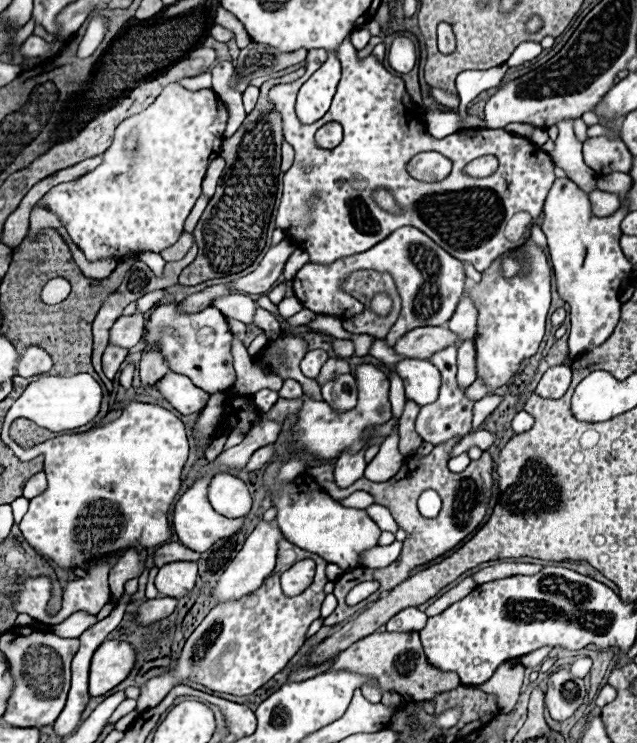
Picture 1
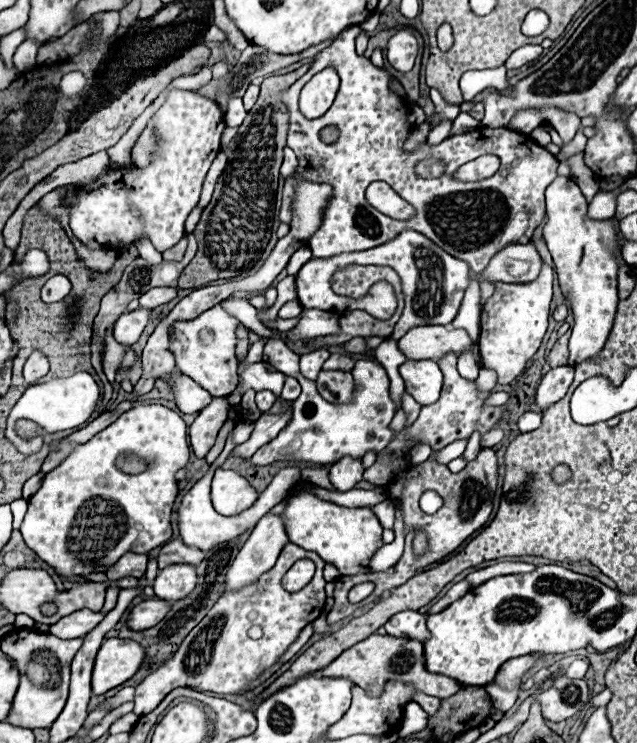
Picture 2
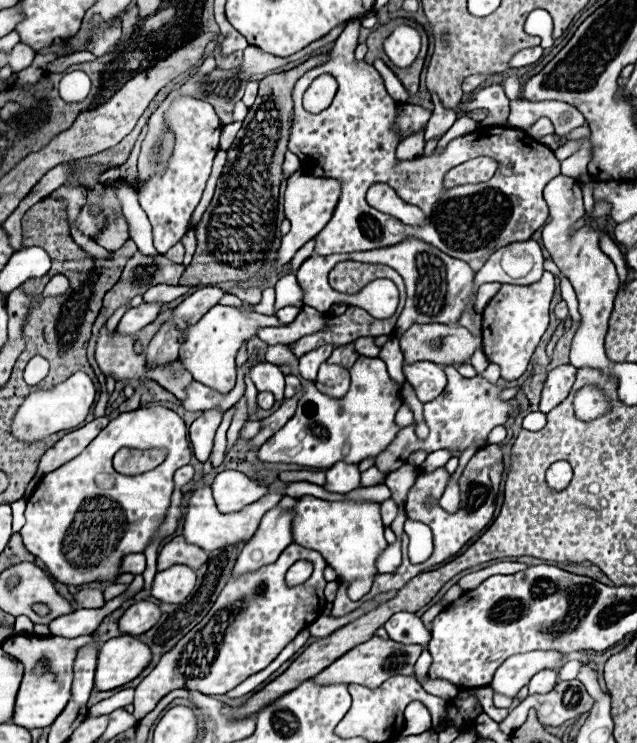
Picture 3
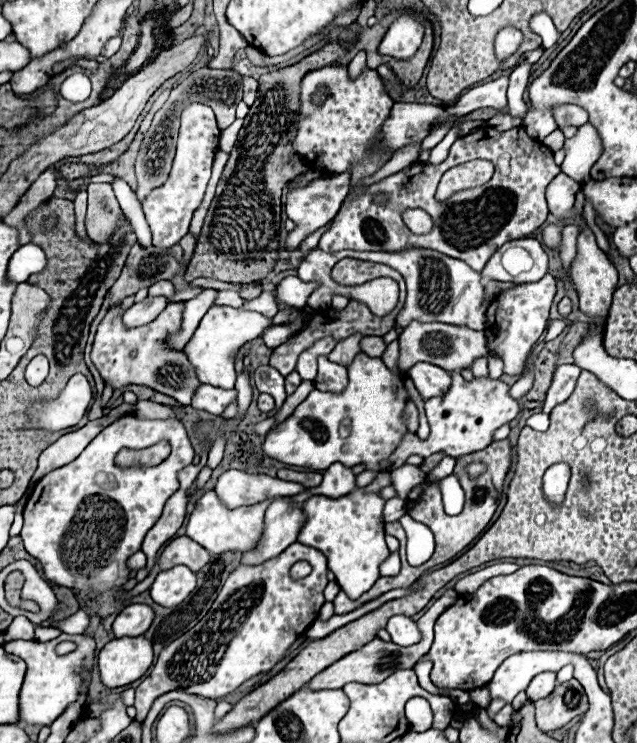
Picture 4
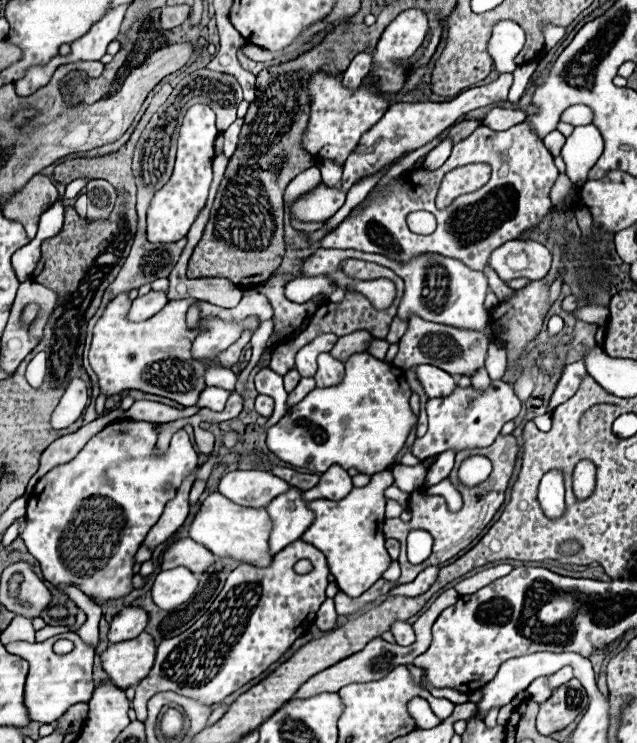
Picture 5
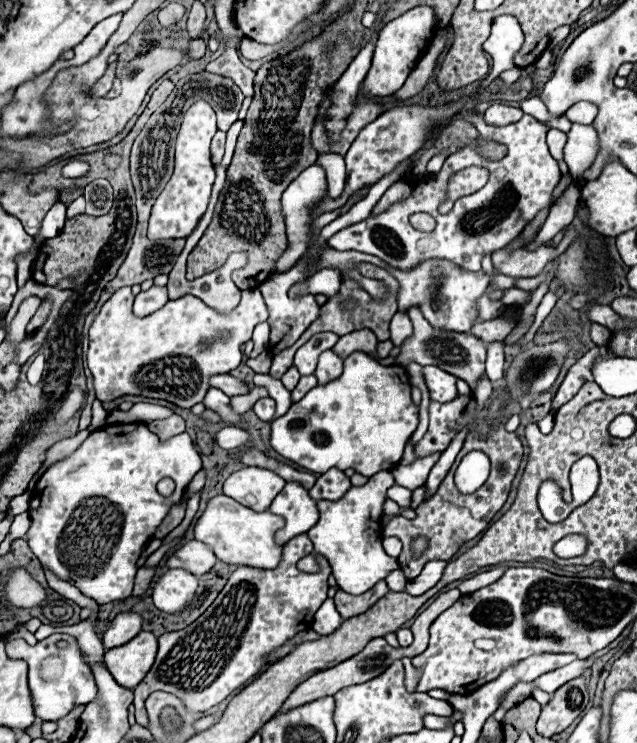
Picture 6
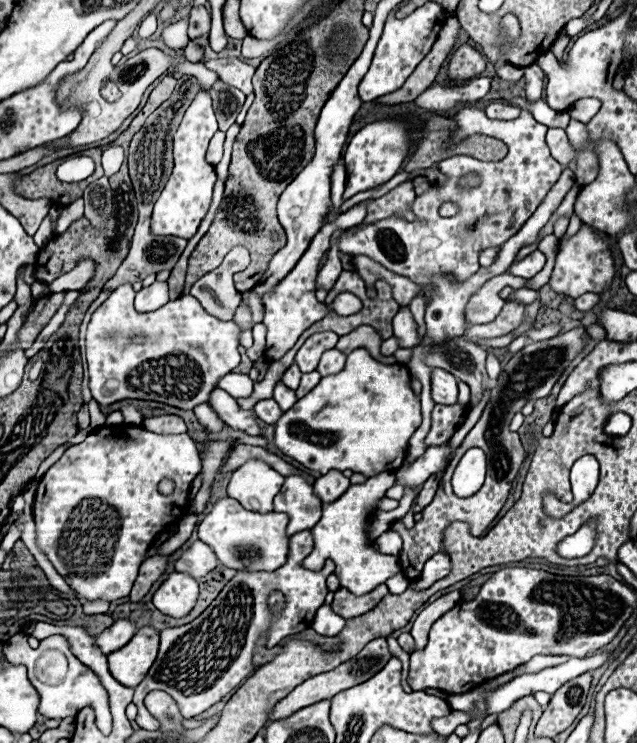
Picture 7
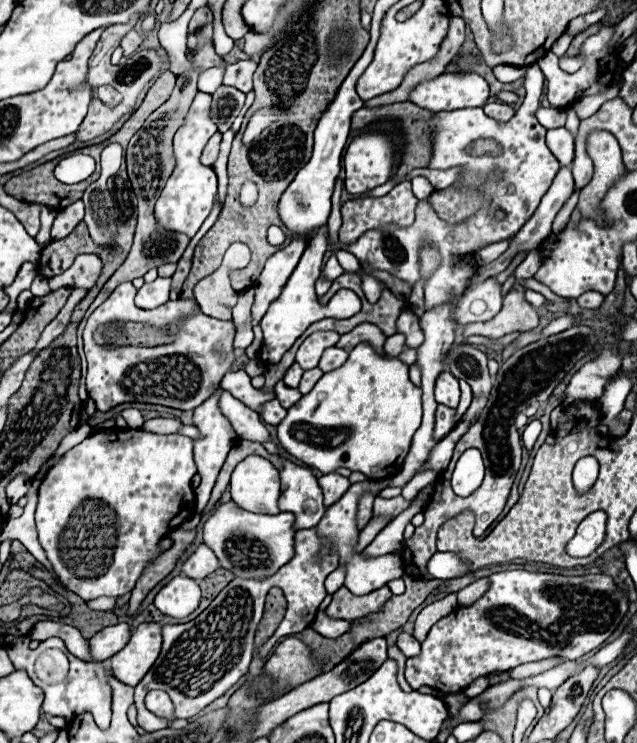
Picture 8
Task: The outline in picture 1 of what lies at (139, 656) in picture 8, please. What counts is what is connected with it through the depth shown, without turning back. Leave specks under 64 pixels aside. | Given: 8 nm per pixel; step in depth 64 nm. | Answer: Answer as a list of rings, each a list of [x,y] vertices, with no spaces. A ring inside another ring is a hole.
[[[104,640],[90,662],[90,696],[102,696],[118,686],[134,666],[136,652],[128,642]]]

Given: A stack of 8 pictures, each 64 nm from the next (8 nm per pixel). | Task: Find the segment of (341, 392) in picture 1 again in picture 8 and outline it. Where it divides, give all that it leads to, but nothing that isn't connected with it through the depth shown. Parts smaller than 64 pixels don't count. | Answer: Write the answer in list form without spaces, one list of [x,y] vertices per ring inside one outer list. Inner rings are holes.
[[[334,346],[334,348],[324,350],[324,354],[322,354],[322,360],[320,360],[318,368],[320,368],[322,372],[332,372],[332,370],[340,368],[346,360],[348,360],[348,352],[346,352],[346,350],[342,350],[342,348],[336,348],[336,346]]]

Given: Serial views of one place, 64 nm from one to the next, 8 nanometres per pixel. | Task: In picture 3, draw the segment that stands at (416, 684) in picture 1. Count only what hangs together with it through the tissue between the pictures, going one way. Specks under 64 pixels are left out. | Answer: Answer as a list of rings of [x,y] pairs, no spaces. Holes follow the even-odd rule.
[[[372,636],[370,640],[358,644],[356,648],[348,650],[344,656],[340,656],[336,662],[332,662],[328,668],[324,668],[314,680],[318,684],[360,684],[366,688],[380,688],[384,680],[390,676],[416,676],[414,664],[422,652],[422,646],[418,644],[400,644],[394,640],[384,640],[380,636]],[[430,676],[420,678],[420,684],[422,684],[422,688],[424,688],[428,694],[440,696],[440,698],[444,698],[444,700],[450,700],[452,696],[456,696],[456,694],[460,692],[460,688],[456,688],[456,686],[450,684],[448,680],[432,680]]]

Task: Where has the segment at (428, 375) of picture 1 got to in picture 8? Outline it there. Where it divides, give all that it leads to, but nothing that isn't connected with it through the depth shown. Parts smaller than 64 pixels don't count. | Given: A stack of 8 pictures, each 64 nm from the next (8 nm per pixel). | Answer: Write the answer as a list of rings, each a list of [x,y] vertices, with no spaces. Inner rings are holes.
[[[440,372],[436,378],[436,402],[456,408],[460,400],[458,380],[450,372]]]

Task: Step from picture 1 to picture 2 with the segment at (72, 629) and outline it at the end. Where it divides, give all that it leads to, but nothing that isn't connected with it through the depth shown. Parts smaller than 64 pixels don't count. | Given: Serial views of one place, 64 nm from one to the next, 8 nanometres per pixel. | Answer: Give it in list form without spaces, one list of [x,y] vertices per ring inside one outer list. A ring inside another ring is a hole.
[[[82,609],[80,612],[74,612],[62,620],[58,620],[54,626],[50,626],[50,634],[58,638],[80,638],[86,632],[90,632],[94,626],[98,625],[105,614],[102,612],[88,612],[88,609]]]

